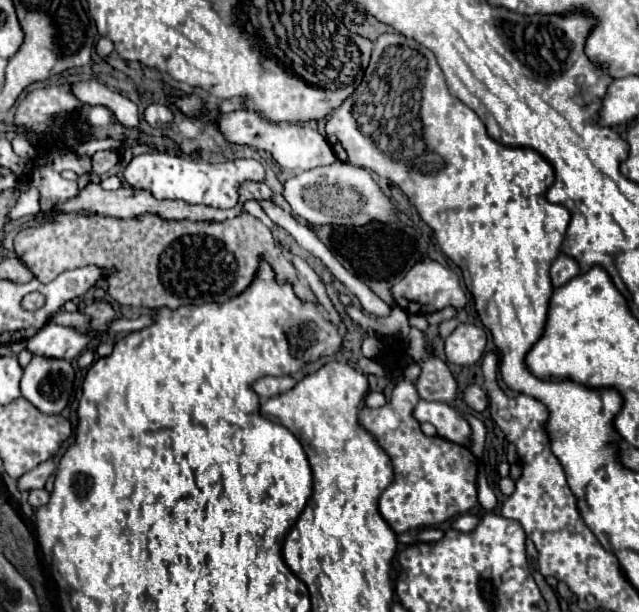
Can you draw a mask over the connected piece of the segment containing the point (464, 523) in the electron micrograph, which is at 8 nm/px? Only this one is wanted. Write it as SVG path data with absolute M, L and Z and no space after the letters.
M466 514L466 516L458 516L454 522L452 522L452 528L458 530L458 532L472 532L476 526L478 526L480 518L474 516L474 514Z

